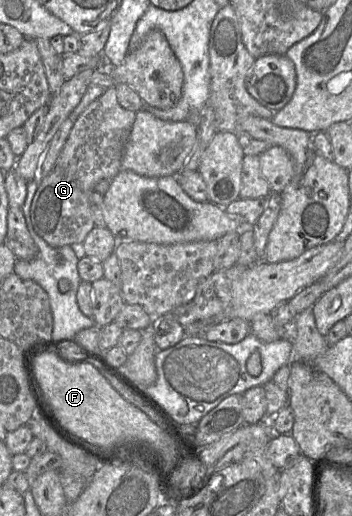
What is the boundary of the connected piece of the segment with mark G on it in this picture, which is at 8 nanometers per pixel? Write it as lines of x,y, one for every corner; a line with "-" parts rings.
109,87
100,97
90,103
74,122
54,167
41,180
30,207
30,218
34,231
51,247
82,243
87,234
95,227
89,196
98,182
104,179
111,181
121,170
124,147
135,118
136,112
125,109
119,104
116,88

